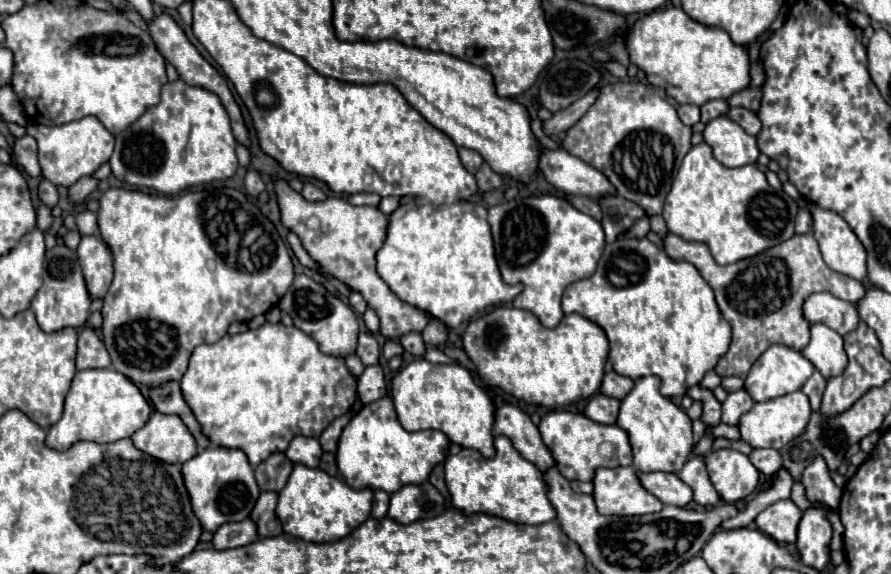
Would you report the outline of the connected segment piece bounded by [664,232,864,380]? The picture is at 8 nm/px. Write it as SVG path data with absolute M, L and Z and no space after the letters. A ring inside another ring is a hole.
M812 232L794 234L790 240L768 248L754 258L728 266L716 264L706 244L688 242L674 234L668 234L664 238L664 250L670 258L686 260L698 268L702 278L712 286L722 316L732 326L730 350L720 358L714 368L718 376L738 376L744 380L750 366L772 344L784 344L798 352L804 350L810 342L810 324L802 314L802 304L810 294L830 292L852 304L856 304L864 296L862 282L834 272L824 264ZM744 272L748 272L750 276L742 278Z

